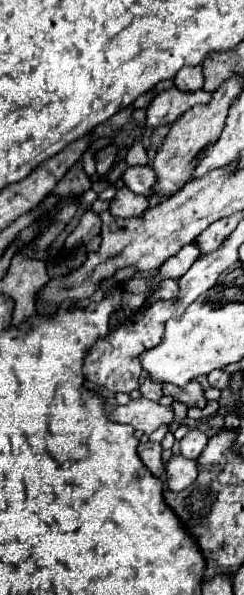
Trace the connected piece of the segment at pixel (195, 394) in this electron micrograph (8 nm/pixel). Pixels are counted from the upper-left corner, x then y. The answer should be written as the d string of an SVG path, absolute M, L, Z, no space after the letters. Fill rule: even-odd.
M189 382L185 388L163 386L163 394L171 396L177 402L183 402L187 408L205 408L207 400L203 396L203 388L197 382Z

